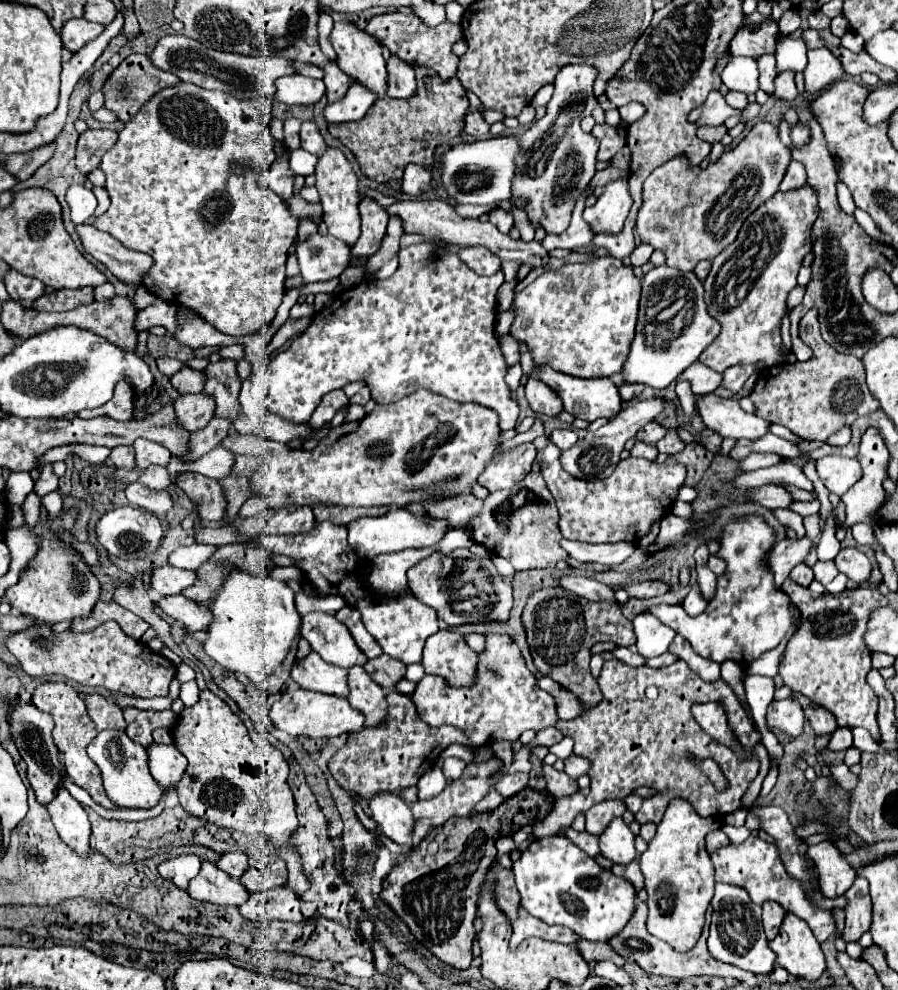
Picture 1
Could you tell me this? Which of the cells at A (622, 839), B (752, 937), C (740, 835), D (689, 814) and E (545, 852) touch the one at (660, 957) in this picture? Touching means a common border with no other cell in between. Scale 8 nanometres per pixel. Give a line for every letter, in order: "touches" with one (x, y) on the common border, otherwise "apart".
A: apart
B: touches (708, 937)
C: apart
D: touches (666, 941)
E: touches (626, 924)

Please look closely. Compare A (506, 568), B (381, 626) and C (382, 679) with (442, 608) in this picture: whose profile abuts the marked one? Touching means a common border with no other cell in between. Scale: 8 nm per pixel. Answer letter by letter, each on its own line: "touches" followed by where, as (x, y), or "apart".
A: touches (501, 575)
B: touches (426, 604)
C: apart

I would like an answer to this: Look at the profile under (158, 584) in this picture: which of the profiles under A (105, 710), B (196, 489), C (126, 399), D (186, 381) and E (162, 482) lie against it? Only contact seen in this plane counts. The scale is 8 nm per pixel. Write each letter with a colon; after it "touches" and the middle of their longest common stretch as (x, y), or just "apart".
A: apart
B: apart
C: apart
D: apart
E: apart

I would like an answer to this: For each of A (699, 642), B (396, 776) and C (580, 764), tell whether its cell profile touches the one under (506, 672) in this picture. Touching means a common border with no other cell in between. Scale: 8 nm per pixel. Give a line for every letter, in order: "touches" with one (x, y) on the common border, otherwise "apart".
A: apart
B: touches (438, 726)
C: apart

